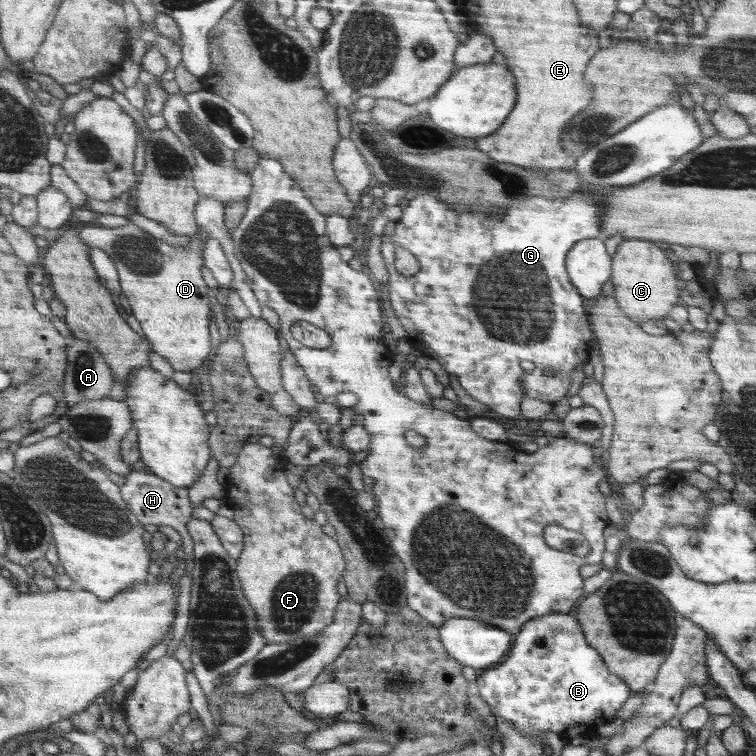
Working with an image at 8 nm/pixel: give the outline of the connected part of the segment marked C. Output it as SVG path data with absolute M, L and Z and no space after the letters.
M626 239L617 247L612 257L612 276L608 289L618 300L618 306L625 316L638 324L667 321L674 304L678 304L676 272L664 252L646 239Z

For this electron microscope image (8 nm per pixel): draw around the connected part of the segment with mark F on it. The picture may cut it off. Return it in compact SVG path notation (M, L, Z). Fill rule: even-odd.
M258 442L246 445L235 464L229 468L225 490L228 506L234 510L233 521L244 536L244 548L237 558L237 574L240 576L246 599L257 613L258 631L266 637L266 643L288 641L318 636L330 626L342 600L342 580L346 570L346 558L335 537L326 532L326 524L318 524L314 516L306 516L302 500L298 500L297 474L290 459L278 452L278 448L266 447Z

